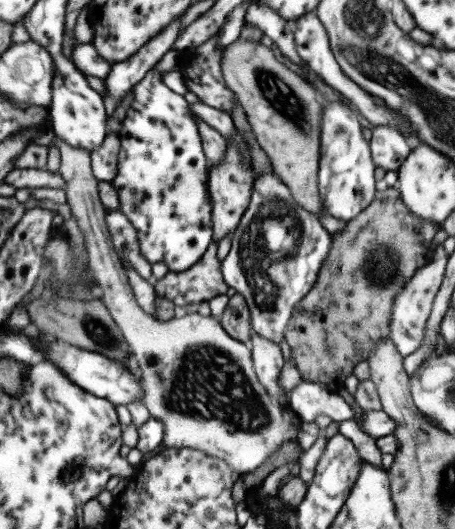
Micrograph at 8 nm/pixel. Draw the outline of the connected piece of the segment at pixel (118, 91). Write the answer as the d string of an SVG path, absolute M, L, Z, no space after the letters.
M182 19L172 20L164 31L160 31L148 43L143 44L129 59L114 63L108 76L104 78L108 95L103 97L106 117L110 117L118 104L133 86L138 84L146 73L173 48L181 31Z

